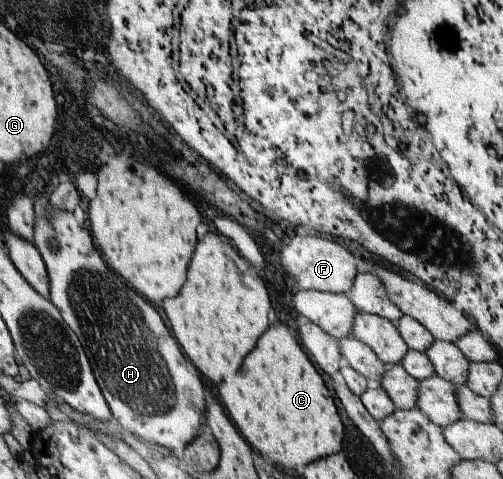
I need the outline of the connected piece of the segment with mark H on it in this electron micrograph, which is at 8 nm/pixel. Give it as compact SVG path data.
M42 195L34 197L33 203L36 209L34 245L40 251L50 277L49 301L60 311L64 322L78 337L112 416L123 429L132 432L140 441L169 452L175 460L181 459L188 443L192 443L198 437L198 430L206 421L205 411L209 395L202 385L201 375L198 375L193 364L190 365L190 361L184 357L180 345L174 339L172 339L172 367L168 367L170 361L162 359L158 339L148 329L142 311L136 303L136 293L128 289L128 285L116 271L107 267L101 254L94 247L87 224L82 226L76 221L73 213L52 207L50 201Z

